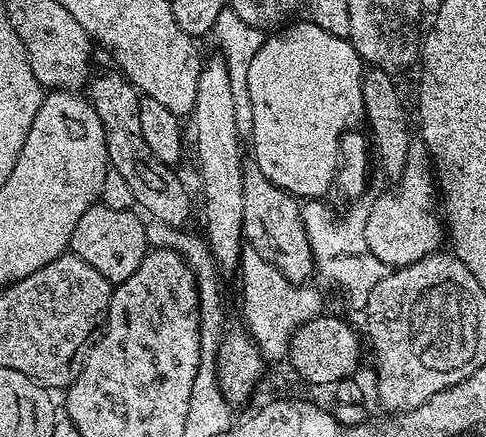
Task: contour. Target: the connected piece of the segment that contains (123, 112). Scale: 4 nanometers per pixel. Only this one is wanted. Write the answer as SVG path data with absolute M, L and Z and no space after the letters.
M117 70L102 72L97 76L98 73L89 83L88 99L94 105L96 114L104 126L111 169L118 172L120 178L124 178L124 182L128 182L135 205L143 213L151 212L155 221L172 225L174 228L189 225L189 190L182 185L181 178L174 173L175 169L171 165L160 162L160 158L152 154L152 146L144 142L144 134L140 127L142 96L138 89Z

